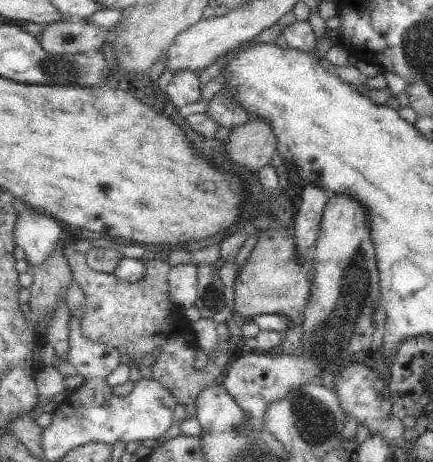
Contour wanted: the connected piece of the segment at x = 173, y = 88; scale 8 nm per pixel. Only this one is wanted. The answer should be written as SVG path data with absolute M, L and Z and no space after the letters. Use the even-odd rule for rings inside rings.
M179 70L179 72L173 73L172 79L166 86L167 96L169 100L177 107L185 106L199 100L201 89L199 89L199 77L197 75L202 71L200 70Z

